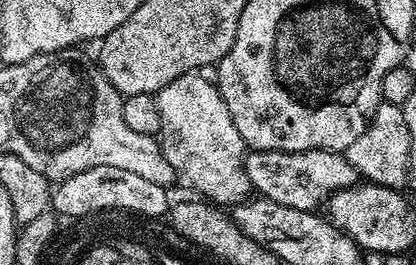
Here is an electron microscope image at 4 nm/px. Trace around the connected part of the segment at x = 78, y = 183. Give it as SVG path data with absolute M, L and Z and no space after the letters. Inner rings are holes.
M86 168L86 172L78 172L78 176L65 178L55 183L52 191L51 209L61 219L87 219L99 206L134 205L144 213L153 213L156 220L163 219L170 205L169 191L158 184L150 184L150 180L138 176L135 172L125 172L122 168Z

